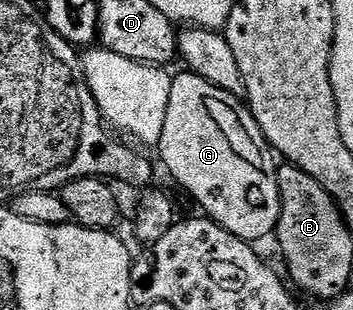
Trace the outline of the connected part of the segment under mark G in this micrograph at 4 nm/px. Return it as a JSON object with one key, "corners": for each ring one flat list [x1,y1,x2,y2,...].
{"corners":[[182,72,177,79,169,86,169,95,164,99,167,104,167,116,163,120,163,132,159,149,161,149,161,158,165,161,165,166,169,169,169,174,202,206,204,213,213,221,218,222,220,226,227,232,231,232,236,238,243,239,244,242,257,244,260,238,265,238,274,233,277,229,277,222,281,218,281,193,277,187,277,167,278,163,273,162,275,159,274,151,268,142,265,141,265,133,259,128,257,121,253,119,253,114,249,111,248,105,238,95,231,92,223,92,223,88,219,88,215,84,211,84,207,80,203,80,197,74]]}

